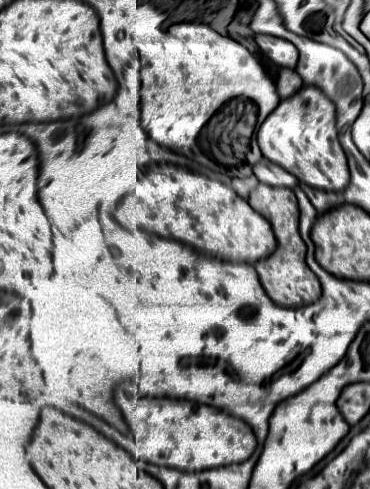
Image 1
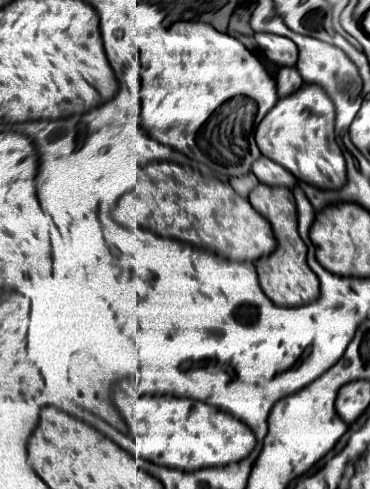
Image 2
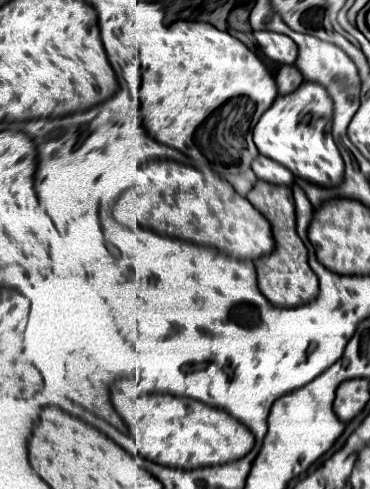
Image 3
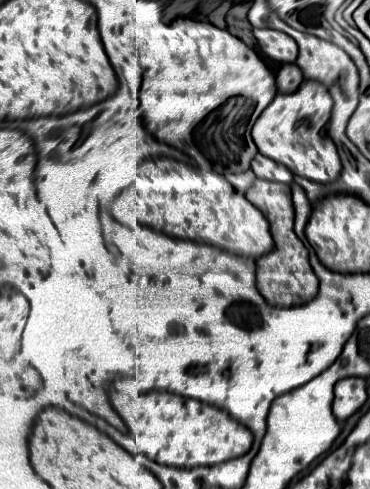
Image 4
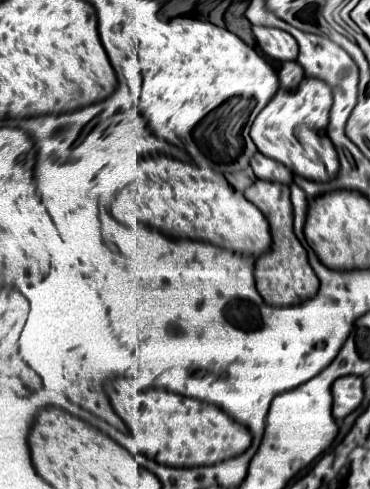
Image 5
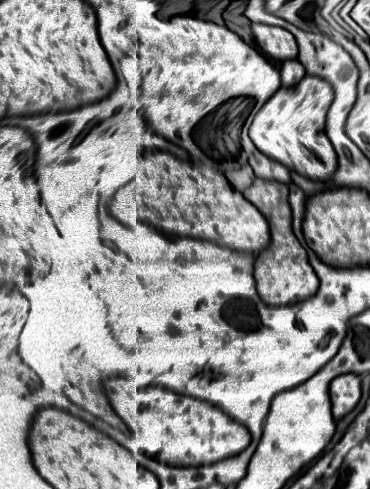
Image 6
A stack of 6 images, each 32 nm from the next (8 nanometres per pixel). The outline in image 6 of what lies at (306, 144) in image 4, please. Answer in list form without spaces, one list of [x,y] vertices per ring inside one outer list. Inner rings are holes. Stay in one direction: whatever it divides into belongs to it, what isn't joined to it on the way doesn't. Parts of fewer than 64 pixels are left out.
[[[304,76],[296,88],[280,88],[256,114],[250,126],[250,138],[260,152],[282,162],[286,168],[310,180],[330,180],[338,168],[336,152],[324,134],[326,114],[334,92],[326,80]]]

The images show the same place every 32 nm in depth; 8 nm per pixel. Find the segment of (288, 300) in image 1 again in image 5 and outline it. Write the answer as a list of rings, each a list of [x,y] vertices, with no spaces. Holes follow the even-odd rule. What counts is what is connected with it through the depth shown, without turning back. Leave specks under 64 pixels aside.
[[[256,180],[244,196],[266,216],[272,234],[272,248],[256,258],[256,288],[266,304],[270,306],[294,306],[310,300],[318,292],[318,278],[308,264],[306,248],[300,244],[292,230],[292,202],[288,184]]]

